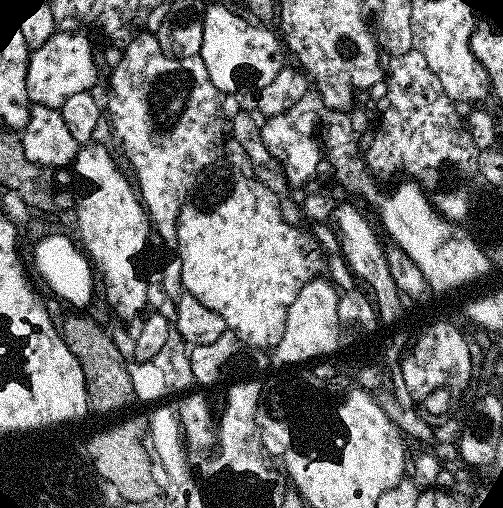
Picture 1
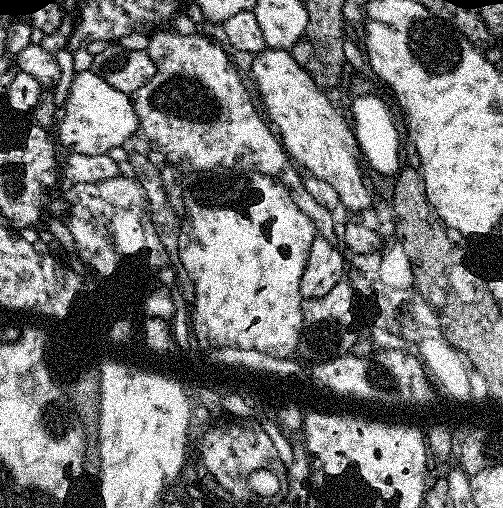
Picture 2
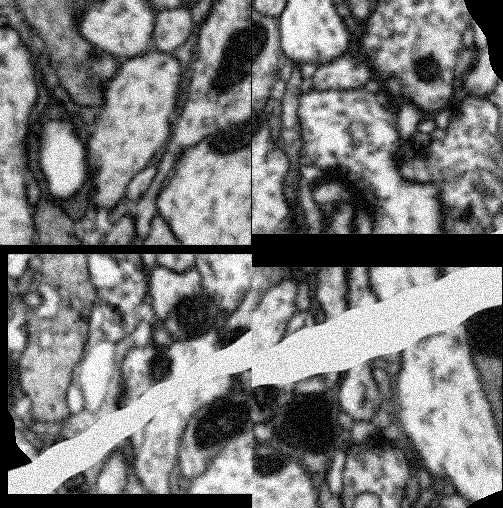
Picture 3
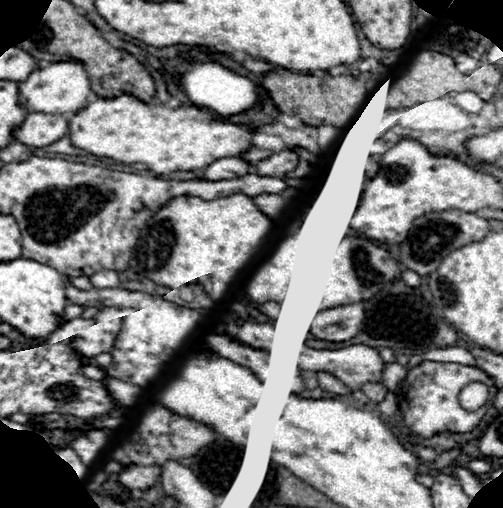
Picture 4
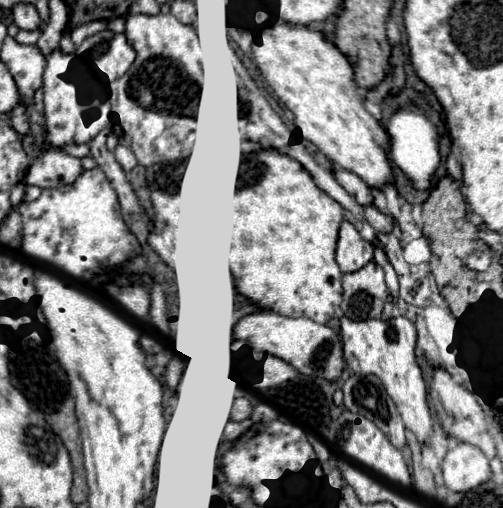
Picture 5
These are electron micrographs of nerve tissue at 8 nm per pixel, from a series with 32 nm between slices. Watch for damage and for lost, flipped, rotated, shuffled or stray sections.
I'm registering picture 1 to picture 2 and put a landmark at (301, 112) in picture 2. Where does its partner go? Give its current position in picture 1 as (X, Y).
(106, 205)

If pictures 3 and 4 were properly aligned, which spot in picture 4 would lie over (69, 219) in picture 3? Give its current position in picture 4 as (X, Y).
(276, 106)

